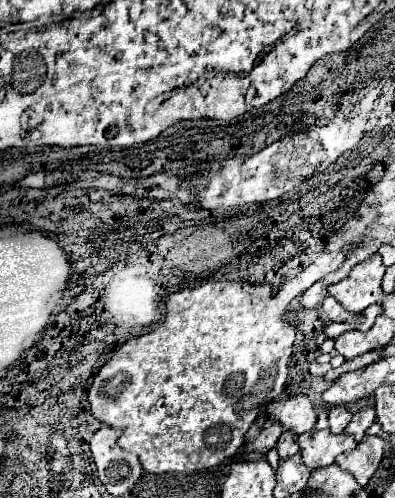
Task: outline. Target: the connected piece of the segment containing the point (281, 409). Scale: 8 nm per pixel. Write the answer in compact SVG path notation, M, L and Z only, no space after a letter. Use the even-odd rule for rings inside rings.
M293 396L283 402L271 402L267 406L267 416L273 422L279 422L283 430L289 430L293 434L305 434L307 430L313 430L317 422L315 406L307 400L307 396Z

